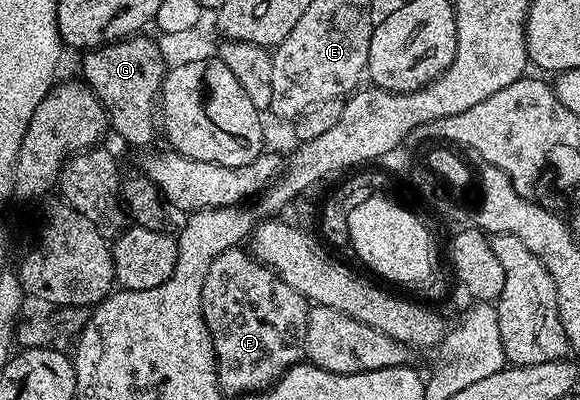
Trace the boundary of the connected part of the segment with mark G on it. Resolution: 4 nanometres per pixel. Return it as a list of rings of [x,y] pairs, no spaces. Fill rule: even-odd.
[[[137,33],[127,39],[121,39],[114,43],[107,43],[105,47],[98,47],[95,49],[89,49],[83,52],[82,59],[84,59],[84,76],[82,76],[83,82],[87,84],[87,86],[91,87],[97,97],[100,99],[100,103],[104,108],[108,111],[108,122],[110,124],[111,130],[113,132],[117,131],[118,134],[121,135],[122,138],[125,139],[126,142],[129,143],[132,147],[144,147],[140,149],[148,149],[153,146],[152,143],[156,139],[158,139],[158,100],[160,97],[160,86],[164,84],[164,76],[166,74],[166,66],[162,59],[162,55],[159,52],[159,45],[155,38],[147,39],[147,34]]]

